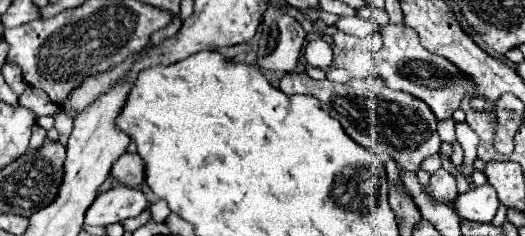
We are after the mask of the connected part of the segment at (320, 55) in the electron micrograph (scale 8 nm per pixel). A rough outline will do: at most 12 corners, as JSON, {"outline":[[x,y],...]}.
{"outline":[[324,39],[306,45],[308,65],[326,69],[332,47]]}

